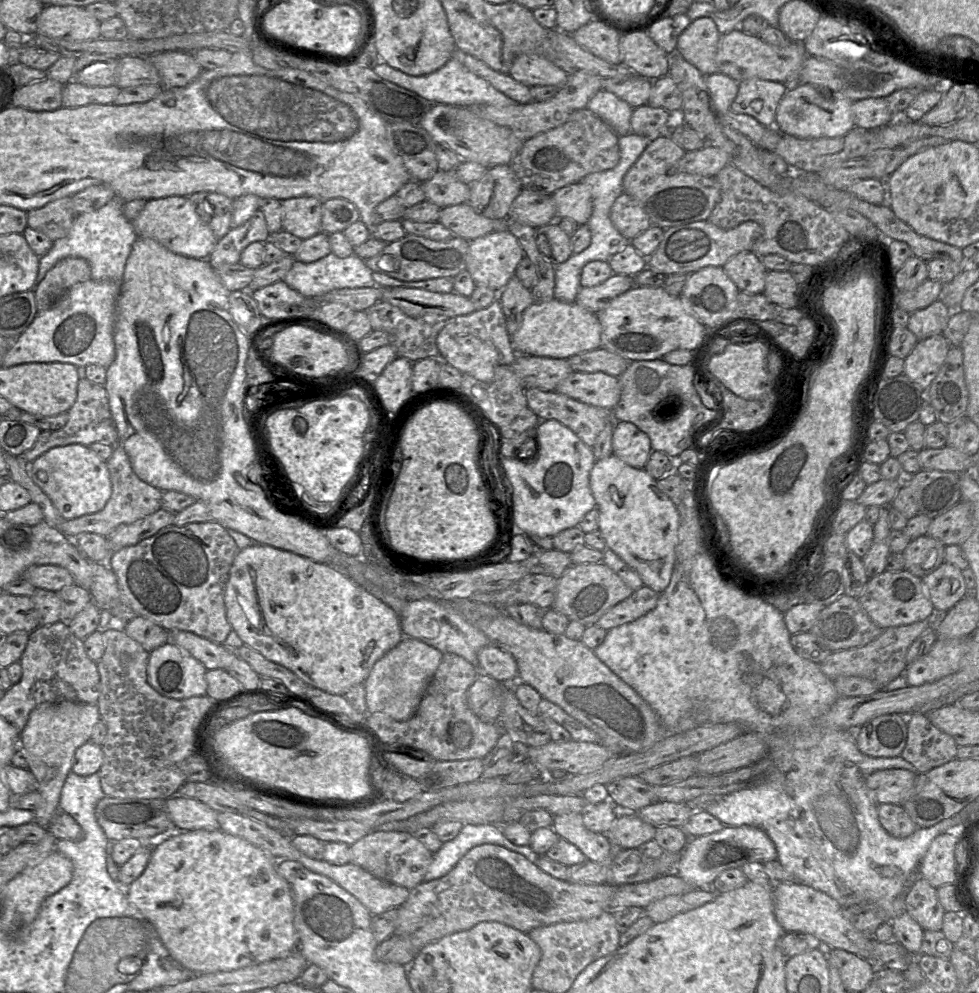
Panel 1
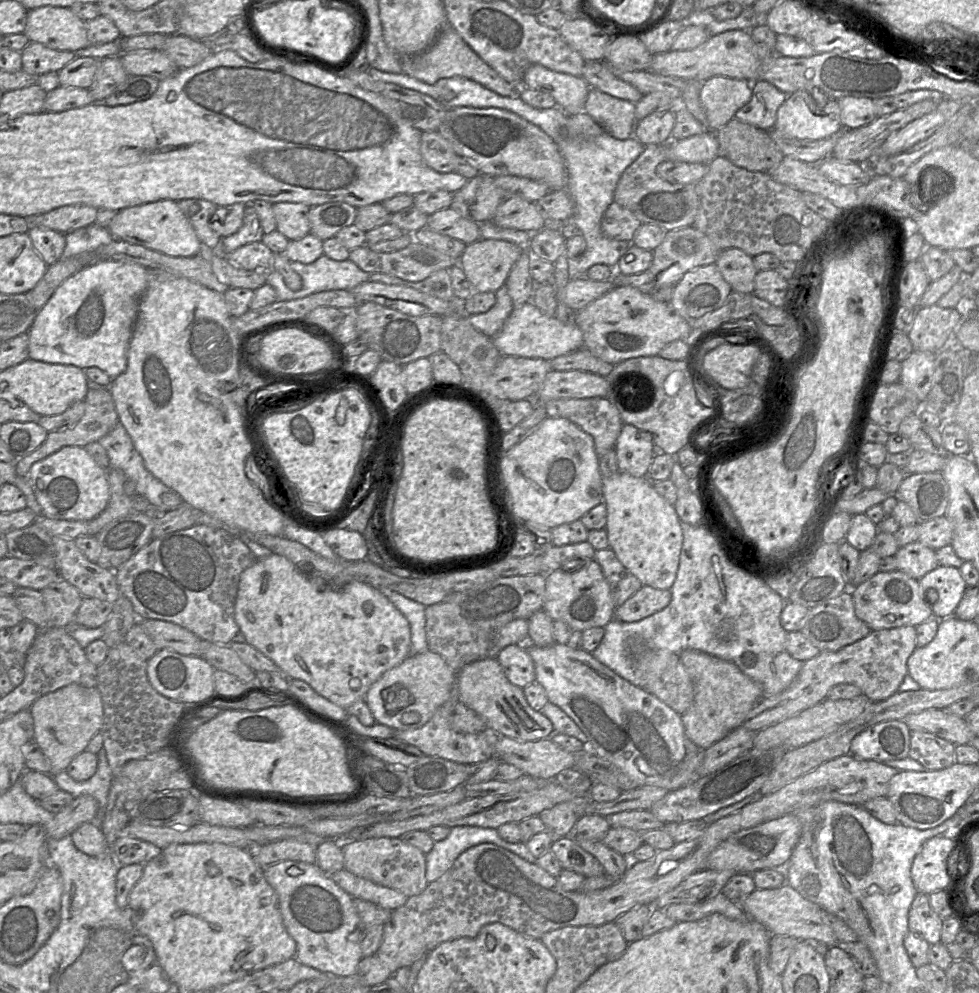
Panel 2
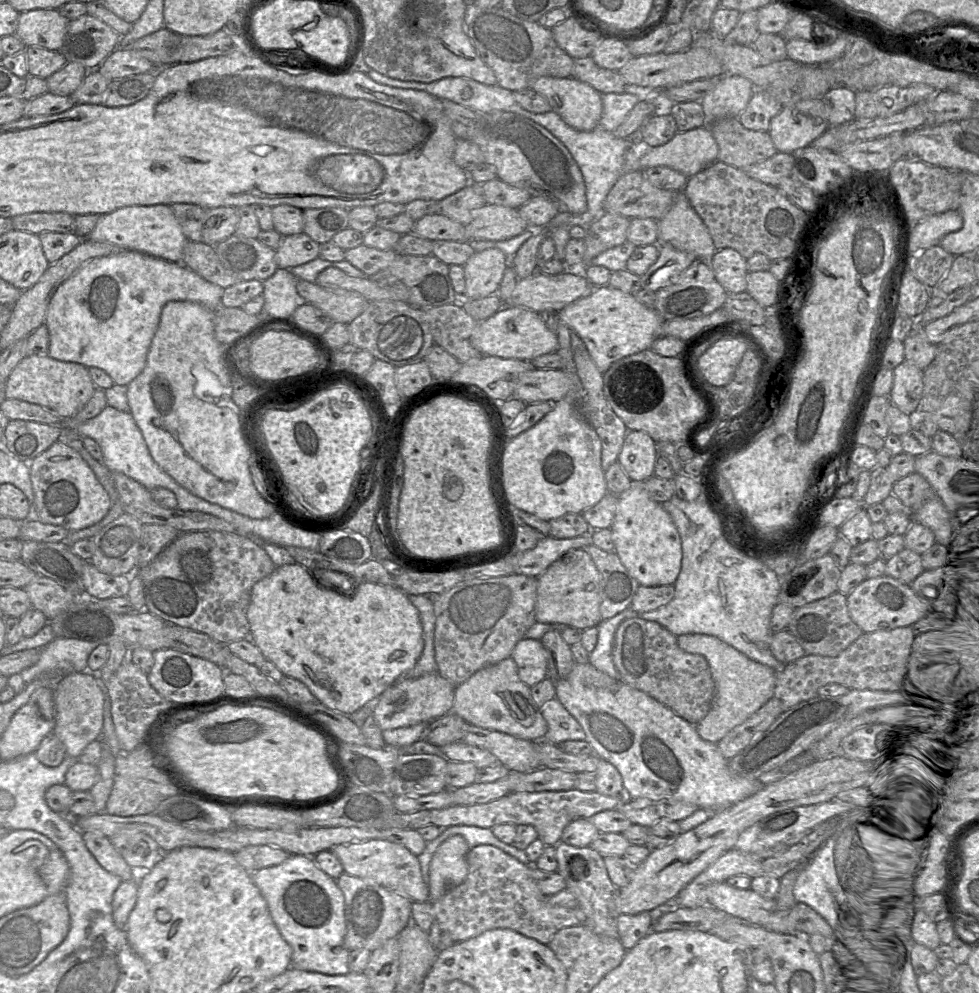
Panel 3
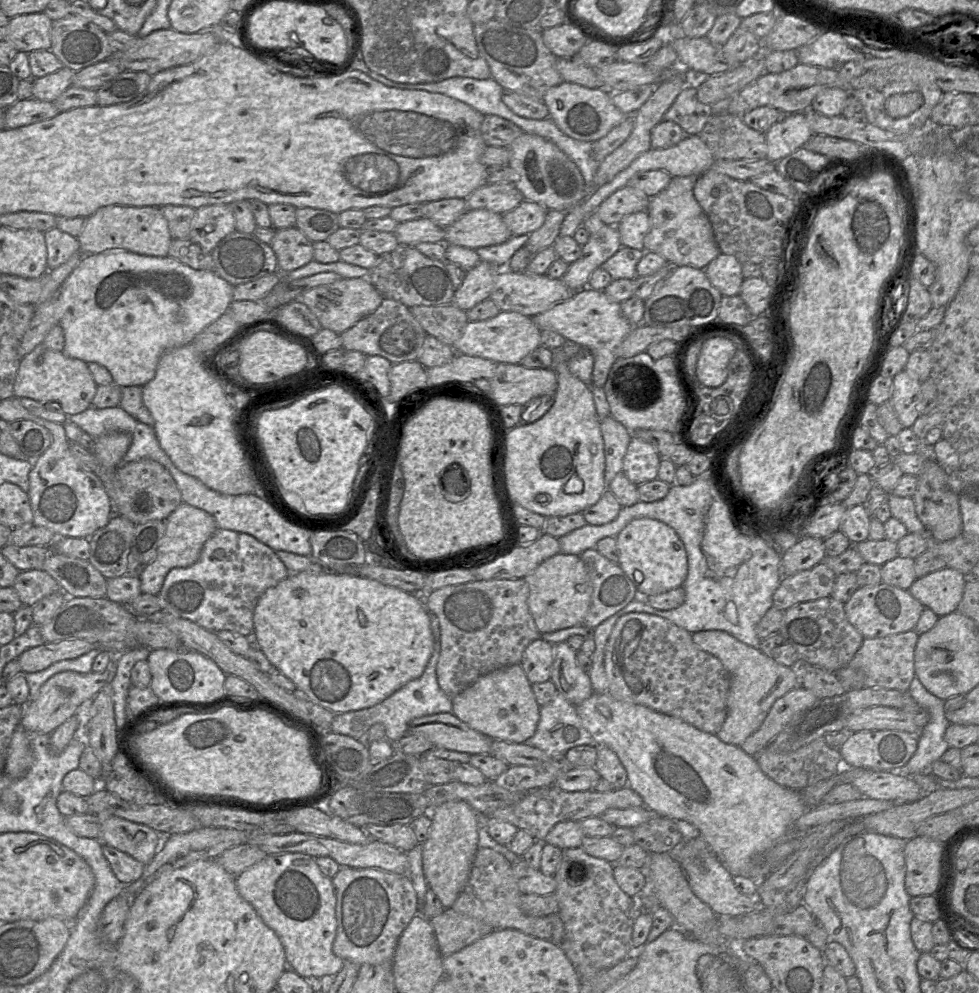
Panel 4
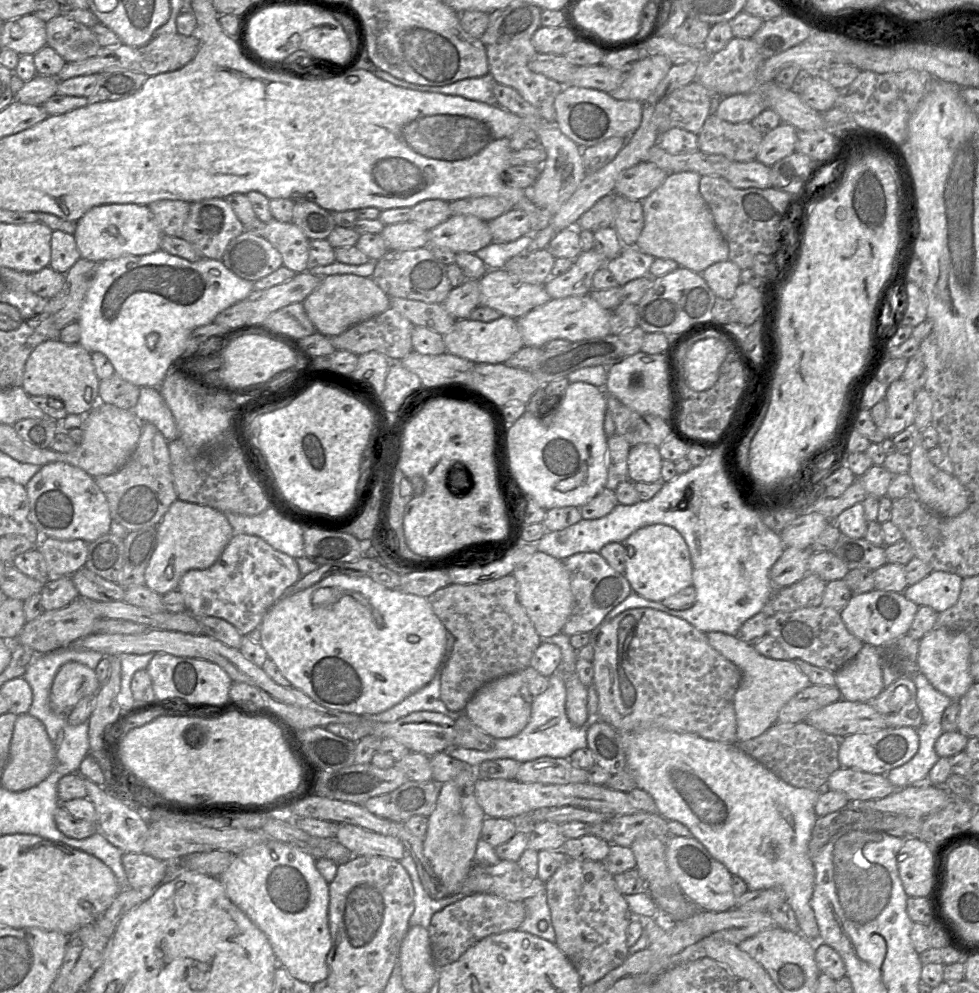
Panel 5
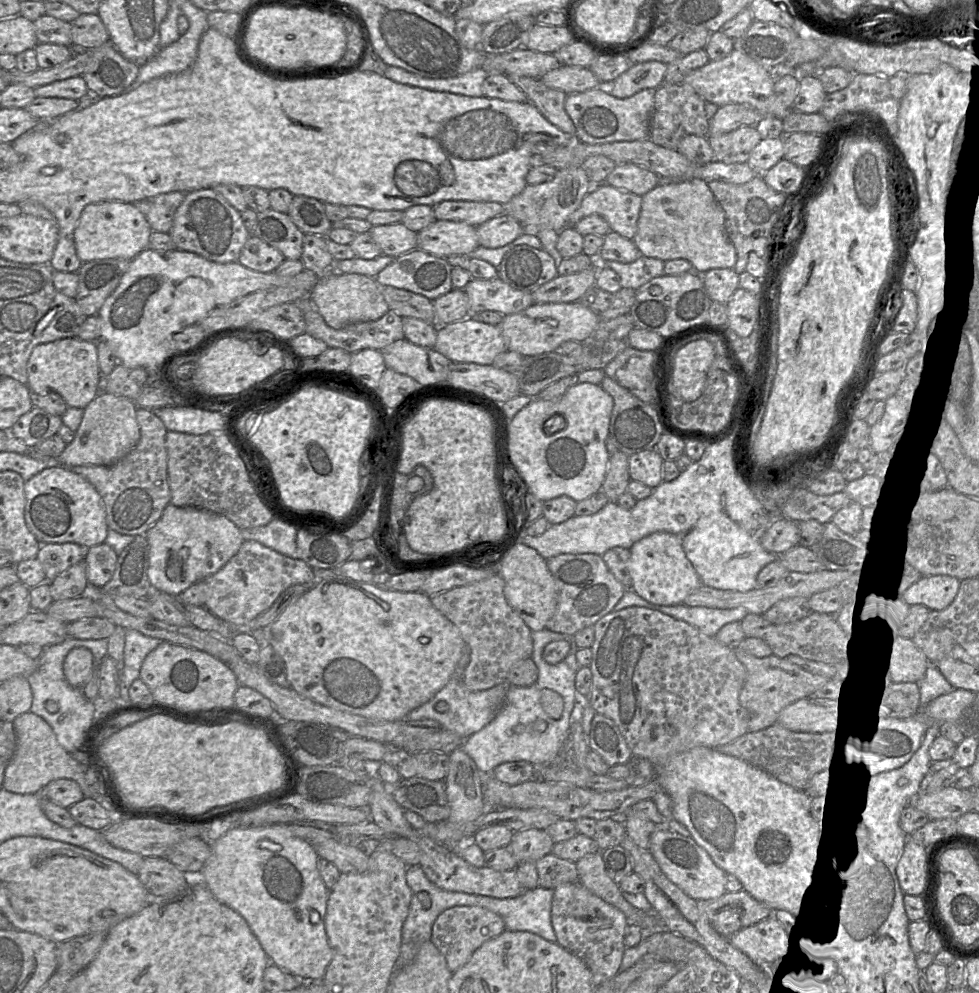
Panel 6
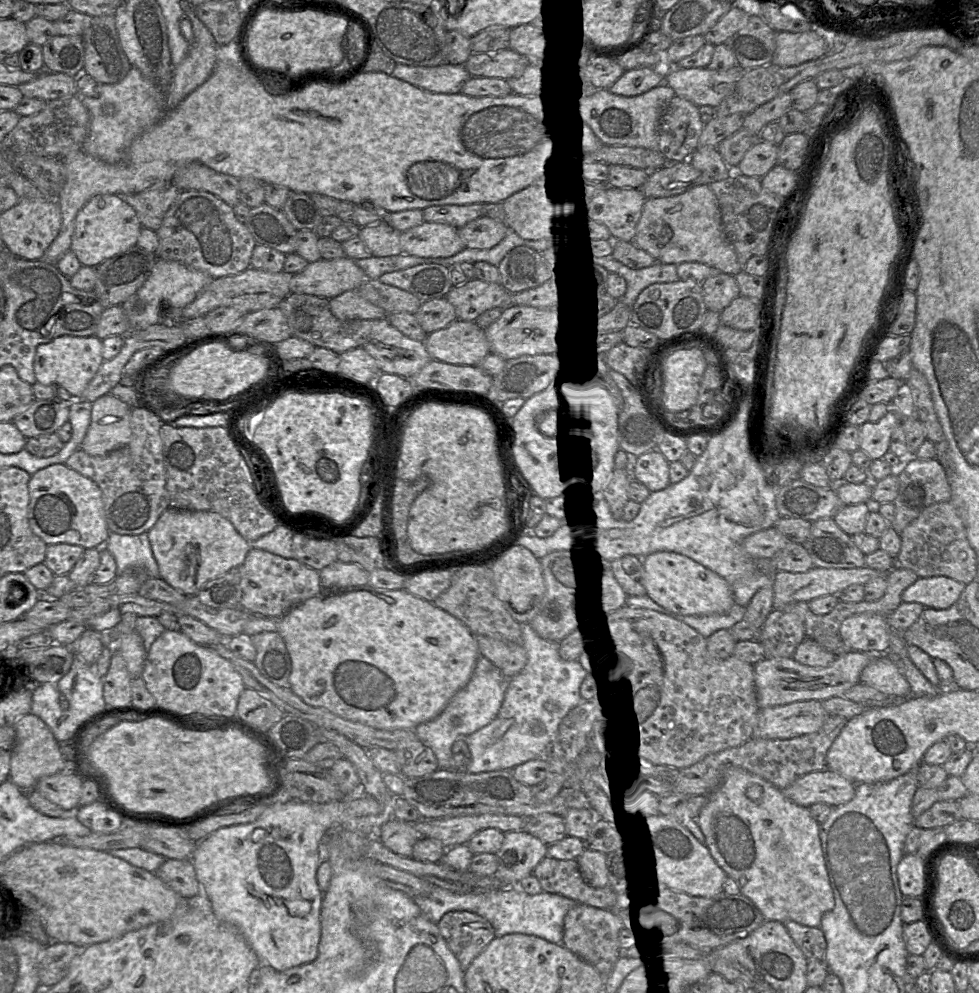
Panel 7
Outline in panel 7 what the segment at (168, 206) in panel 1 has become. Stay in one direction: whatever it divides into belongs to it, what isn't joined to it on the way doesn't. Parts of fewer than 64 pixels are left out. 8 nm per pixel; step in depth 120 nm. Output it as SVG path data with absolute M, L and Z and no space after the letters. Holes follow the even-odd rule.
M98 194L79 210L75 218L71 250L83 266L96 267L104 260L137 244L142 225L134 208L118 194Z

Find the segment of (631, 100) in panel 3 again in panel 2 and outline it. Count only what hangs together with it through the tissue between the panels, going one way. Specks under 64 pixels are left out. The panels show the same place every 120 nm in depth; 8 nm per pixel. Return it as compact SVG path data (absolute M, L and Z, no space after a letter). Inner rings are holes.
M591 87L584 105L584 112L619 140L634 136L635 111L635 103Z

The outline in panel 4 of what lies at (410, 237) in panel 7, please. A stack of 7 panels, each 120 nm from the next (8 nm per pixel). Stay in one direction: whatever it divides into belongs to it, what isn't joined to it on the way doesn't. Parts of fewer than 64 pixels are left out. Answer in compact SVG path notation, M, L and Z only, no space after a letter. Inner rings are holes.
M475 209L467 210L445 228L444 243L477 249L502 244L511 237L503 215L486 209Z

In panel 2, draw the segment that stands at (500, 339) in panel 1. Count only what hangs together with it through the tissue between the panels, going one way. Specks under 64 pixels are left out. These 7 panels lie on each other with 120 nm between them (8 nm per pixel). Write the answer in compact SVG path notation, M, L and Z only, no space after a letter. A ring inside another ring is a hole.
M503 285L496 292L495 304L485 313L469 315L469 323L489 338L496 336L514 309L507 287Z

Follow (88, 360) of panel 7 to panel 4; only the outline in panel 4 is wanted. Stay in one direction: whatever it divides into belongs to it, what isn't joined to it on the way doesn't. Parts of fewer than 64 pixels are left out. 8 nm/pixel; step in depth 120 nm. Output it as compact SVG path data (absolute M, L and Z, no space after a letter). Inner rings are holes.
M38 345L22 357L14 383L14 396L30 398L41 403L59 403L61 411L67 416L79 414L91 407L97 385L88 369L87 363L66 357L62 352Z

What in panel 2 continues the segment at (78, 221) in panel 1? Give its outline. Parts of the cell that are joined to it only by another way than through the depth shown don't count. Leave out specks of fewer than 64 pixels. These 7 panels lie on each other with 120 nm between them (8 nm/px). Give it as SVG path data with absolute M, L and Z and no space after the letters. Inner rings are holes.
M95 223L65 234L66 245L61 259L93 253L113 241L108 228Z

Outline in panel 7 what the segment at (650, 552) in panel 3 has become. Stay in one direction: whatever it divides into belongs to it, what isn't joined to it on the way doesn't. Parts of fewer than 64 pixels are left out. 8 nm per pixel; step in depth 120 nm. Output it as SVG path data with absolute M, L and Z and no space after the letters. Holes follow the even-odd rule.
M659 551L643 558L643 585L656 604L680 615L722 614L736 603L731 585L719 574L682 554Z

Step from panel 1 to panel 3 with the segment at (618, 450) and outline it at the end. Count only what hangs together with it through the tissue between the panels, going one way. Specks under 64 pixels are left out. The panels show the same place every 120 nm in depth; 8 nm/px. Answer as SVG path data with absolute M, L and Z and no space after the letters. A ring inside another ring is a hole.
M628 431L617 462L633 483L643 483L654 476L658 458L656 442L645 432Z

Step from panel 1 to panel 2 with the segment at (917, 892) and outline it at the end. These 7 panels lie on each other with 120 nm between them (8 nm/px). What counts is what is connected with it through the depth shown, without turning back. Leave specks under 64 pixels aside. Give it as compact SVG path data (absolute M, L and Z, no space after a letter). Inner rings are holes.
M918 892L909 910L909 930L919 934L930 944L941 942L943 919L933 910L930 894Z

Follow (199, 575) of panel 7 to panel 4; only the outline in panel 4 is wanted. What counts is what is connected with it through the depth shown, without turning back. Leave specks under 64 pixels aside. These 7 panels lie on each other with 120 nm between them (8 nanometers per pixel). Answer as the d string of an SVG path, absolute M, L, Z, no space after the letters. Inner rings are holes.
M181 503L166 519L166 531L153 561L144 569L139 580L143 594L158 595L164 580L173 568L187 568L196 563L205 542L218 529L215 518L204 510Z

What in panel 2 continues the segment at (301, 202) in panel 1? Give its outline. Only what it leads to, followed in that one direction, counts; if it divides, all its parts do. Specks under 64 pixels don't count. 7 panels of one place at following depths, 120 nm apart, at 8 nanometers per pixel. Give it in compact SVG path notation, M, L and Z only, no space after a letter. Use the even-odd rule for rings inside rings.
M278 202L273 204L277 222L276 230L290 241L301 239L310 232L309 205L297 202Z

